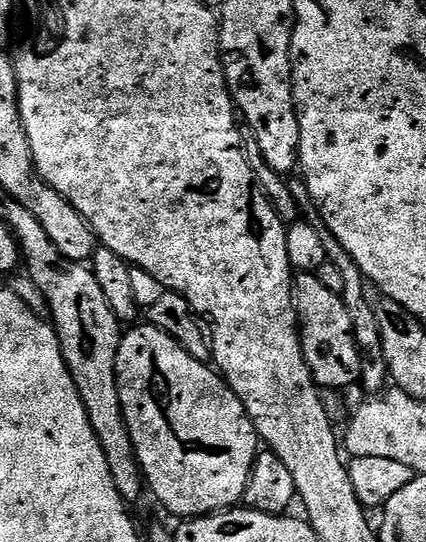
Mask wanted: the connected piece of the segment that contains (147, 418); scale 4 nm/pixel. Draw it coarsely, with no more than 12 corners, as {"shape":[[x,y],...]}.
{"shape":[[151,325],[116,380],[147,490],[235,508],[262,447],[208,363]]}

